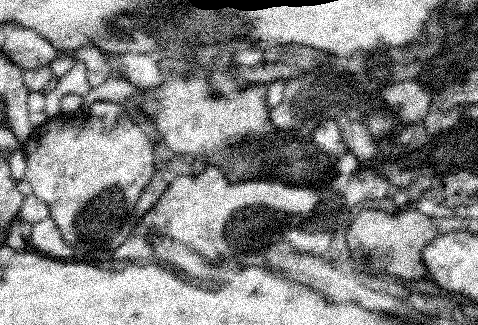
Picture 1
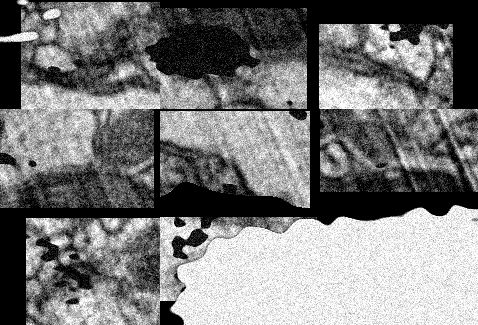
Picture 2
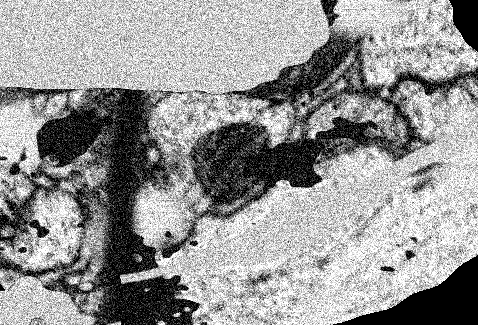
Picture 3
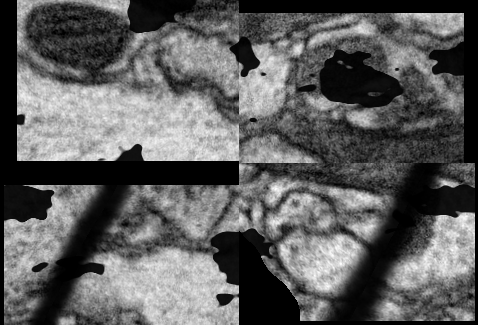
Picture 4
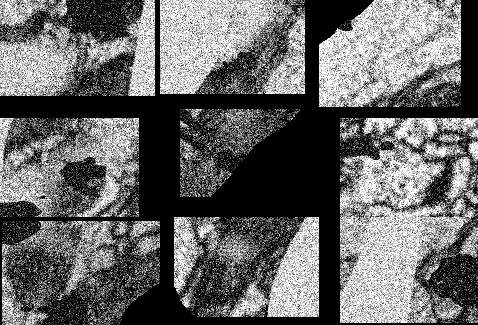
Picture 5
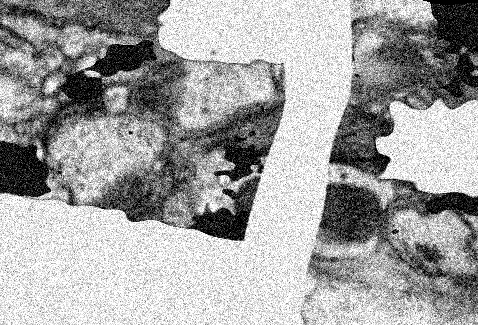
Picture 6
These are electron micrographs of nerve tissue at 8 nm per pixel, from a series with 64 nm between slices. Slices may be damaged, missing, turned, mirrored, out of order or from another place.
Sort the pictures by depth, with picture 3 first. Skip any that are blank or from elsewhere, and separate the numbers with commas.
3, 4, 5, 2, 6, 1

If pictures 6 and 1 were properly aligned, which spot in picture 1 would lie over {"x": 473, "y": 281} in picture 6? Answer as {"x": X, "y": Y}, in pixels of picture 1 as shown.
{"x": 414, "y": 282}

